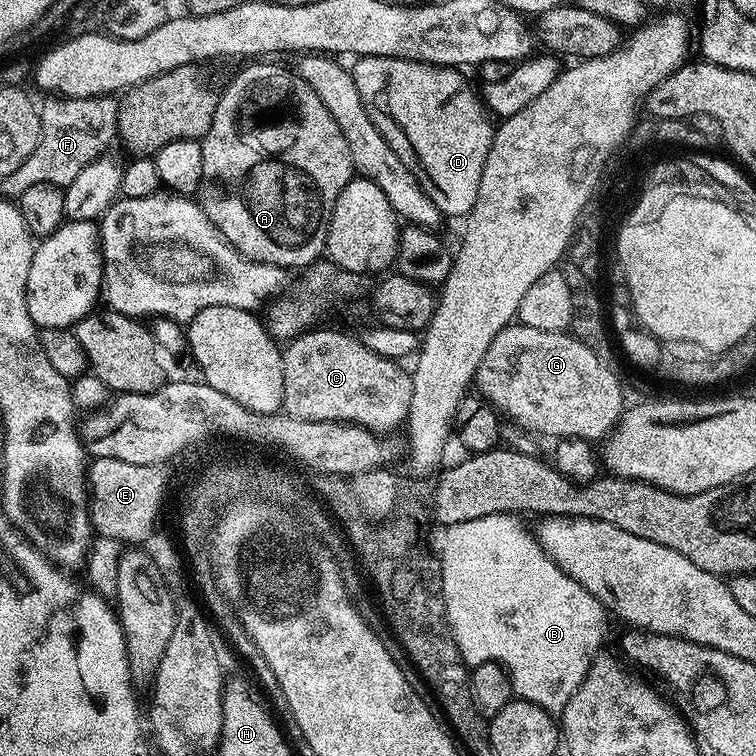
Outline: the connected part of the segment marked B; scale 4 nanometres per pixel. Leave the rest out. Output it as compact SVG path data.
M496 513L490 514L488 517L474 518L473 521L458 522L456 525L446 528L444 545L438 549L438 555L442 570L442 594L448 615L448 625L452 628L452 637L456 640L460 657L469 669L476 668L479 664L498 664L507 672L512 683L512 691L519 699L534 703L548 713L560 714L563 713L566 704L570 702L572 695L582 686L592 664L601 655L600 643L604 640L606 609L599 600L595 600L581 584L574 582L574 578L570 578L552 561L543 545L540 544L537 533L533 529L531 532L520 520L523 519L516 514Z

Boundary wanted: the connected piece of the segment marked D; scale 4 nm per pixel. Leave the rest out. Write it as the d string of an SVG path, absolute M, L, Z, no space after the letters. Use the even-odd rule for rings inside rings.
M362 56L351 65L350 71L362 94L362 102L382 138L402 158L402 162L420 183L420 189L430 198L437 213L467 217L478 198L478 186L482 186L482 170L486 166L486 154L492 145L494 124L481 97L466 84L459 71L445 67L436 69L416 60L402 60L398 56Z

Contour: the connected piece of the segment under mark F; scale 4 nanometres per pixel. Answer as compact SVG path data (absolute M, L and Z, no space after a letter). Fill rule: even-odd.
M98 96L95 98L48 98L45 104L40 108L40 141L34 150L34 154L30 154L30 158L26 158L26 162L22 162L22 166L18 166L18 170L14 170L14 174L10 174L2 182L4 188L3 195L8 198L18 198L22 194L22 190L26 190L29 186L34 186L38 182L50 182L54 186L66 189L68 184L74 182L74 178L78 177L86 166L94 162L104 153L107 153L113 146L112 139L116 140L118 129L119 103L112 96Z

